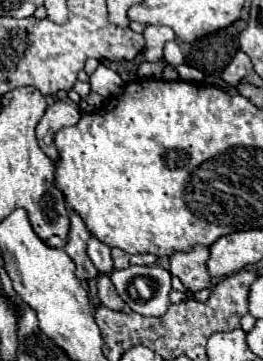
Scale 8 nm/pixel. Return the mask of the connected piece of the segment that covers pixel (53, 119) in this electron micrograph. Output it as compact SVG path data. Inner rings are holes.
M56 100L52 106L46 108L44 118L40 120L40 124L36 126L36 136L40 142L40 148L52 158L58 158L56 146L54 146L54 135L64 128L64 126L74 126L80 120L80 110L72 104L66 104L62 100Z

